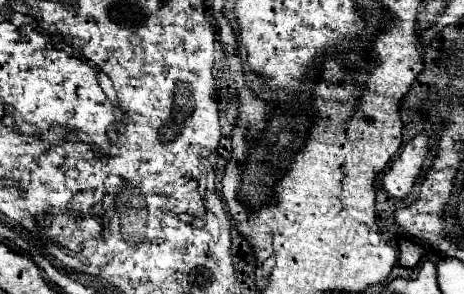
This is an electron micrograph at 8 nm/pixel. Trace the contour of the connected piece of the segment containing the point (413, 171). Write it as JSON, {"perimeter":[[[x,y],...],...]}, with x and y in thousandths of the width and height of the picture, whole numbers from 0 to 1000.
{"perimeter":[[[914,456],[897,463],[866,503],[862,531],[845,551],[836,592],[823,612],[828,646],[841,667],[875,673],[888,653],[892,612],[918,537],[918,510],[922,510],[922,469]]]}

